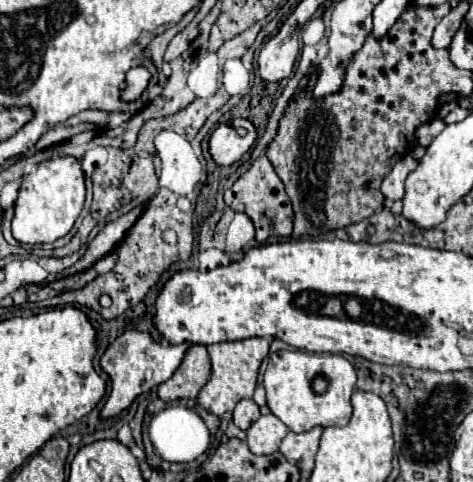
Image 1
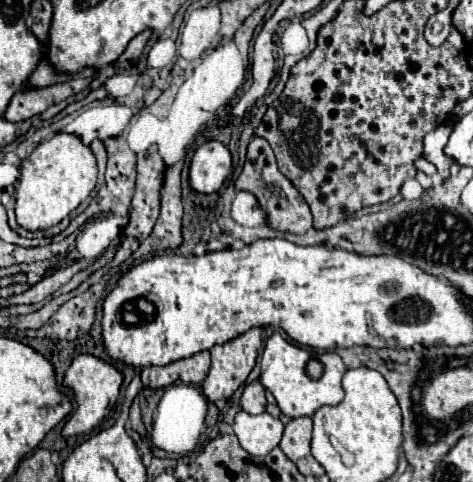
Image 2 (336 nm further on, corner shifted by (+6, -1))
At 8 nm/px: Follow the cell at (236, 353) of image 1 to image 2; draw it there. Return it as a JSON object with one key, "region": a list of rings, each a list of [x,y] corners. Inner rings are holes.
{"region":[[[251,328],[247,330],[245,334],[225,342],[225,344],[219,344],[219,346],[213,346],[211,348],[211,370],[205,378],[205,382],[201,384],[203,388],[203,396],[209,400],[209,402],[219,402],[219,400],[227,400],[231,398],[231,394],[241,386],[245,384],[249,372],[253,370],[255,366],[255,360],[257,360],[257,354],[259,354],[259,348],[263,346],[263,340],[261,340],[261,328]]]}

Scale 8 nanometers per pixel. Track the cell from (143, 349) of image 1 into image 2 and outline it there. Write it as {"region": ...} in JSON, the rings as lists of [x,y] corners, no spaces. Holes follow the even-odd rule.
{"region":[[[81,354],[69,366],[63,382],[65,382],[65,386],[73,388],[77,404],[79,404],[77,410],[73,412],[73,416],[63,426],[63,436],[75,436],[75,434],[91,432],[109,414],[109,410],[115,406],[115,402],[119,398],[119,388],[123,384],[123,374],[113,364],[109,364],[109,362],[105,362],[97,356]]]}

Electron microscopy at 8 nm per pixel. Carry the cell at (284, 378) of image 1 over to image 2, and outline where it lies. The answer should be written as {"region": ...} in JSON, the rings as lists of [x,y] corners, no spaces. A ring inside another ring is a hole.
{"region":[[[273,334],[263,350],[261,356],[261,384],[265,390],[269,390],[275,400],[277,406],[281,408],[281,412],[289,418],[301,418],[301,416],[313,416],[321,406],[337,406],[343,400],[343,388],[341,388],[341,378],[347,372],[343,360],[339,358],[339,354],[335,352],[309,352],[303,350],[291,342],[287,342],[285,338],[281,338],[281,334]],[[315,358],[321,366],[323,372],[321,376],[313,378],[307,372],[307,364],[309,360]]]}

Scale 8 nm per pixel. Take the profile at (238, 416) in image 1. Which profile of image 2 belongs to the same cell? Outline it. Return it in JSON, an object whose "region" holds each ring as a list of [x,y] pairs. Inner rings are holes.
{"region":[[[255,380],[255,382],[247,384],[245,390],[243,390],[243,396],[241,396],[241,410],[255,416],[255,414],[265,412],[265,406],[267,406],[265,388],[261,386],[261,382]]]}

